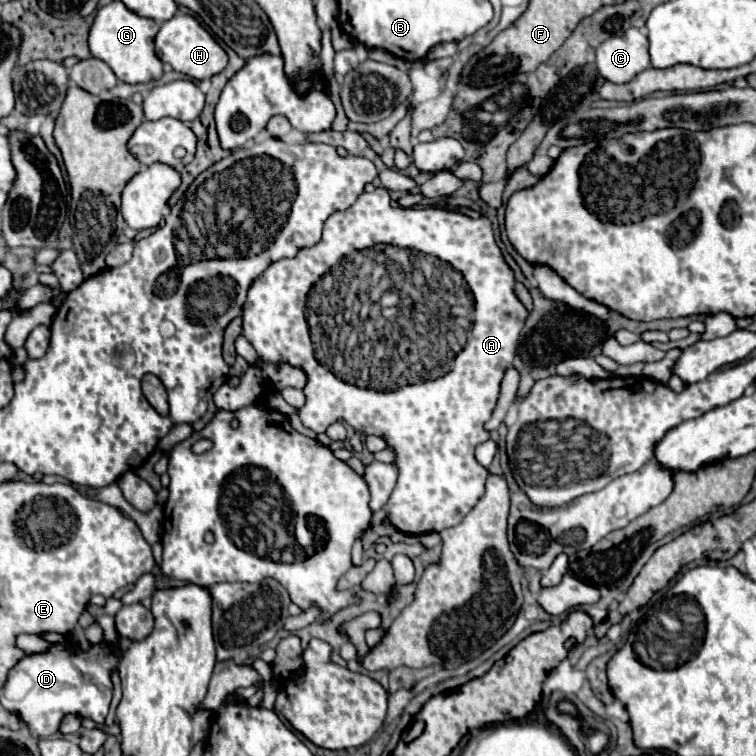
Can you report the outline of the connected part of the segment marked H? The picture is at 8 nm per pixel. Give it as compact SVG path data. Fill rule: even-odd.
M176 14L162 24L160 32L156 34L156 56L170 64L176 72L182 72L194 80L212 78L220 74L228 64L228 56L222 46L188 14Z

